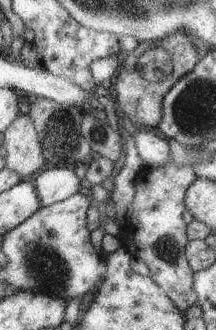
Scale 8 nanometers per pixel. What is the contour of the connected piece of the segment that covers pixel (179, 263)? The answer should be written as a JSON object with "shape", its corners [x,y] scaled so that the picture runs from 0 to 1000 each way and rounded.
{"shape":[[[773,494],[704,509],[657,506],[625,536],[611,645],[565,679],[556,712],[542,715],[560,748],[685,809],[685,839],[833,945],[912,915],[894,879],[894,821],[856,782],[856,748],[875,730],[838,655],[856,633],[861,576],[898,545],[912,536],[880,500]]]}

